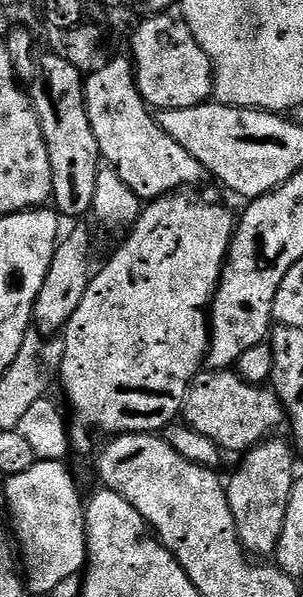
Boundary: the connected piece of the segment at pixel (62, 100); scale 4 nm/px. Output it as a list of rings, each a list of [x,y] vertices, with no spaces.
[[[44,51],[38,57],[38,76],[31,86],[32,106],[42,123],[46,147],[50,151],[52,172],[52,200],[55,212],[61,218],[84,217],[93,212],[94,191],[97,190],[99,167],[102,164],[98,139],[90,127],[84,102],[85,74],[66,58]]]

